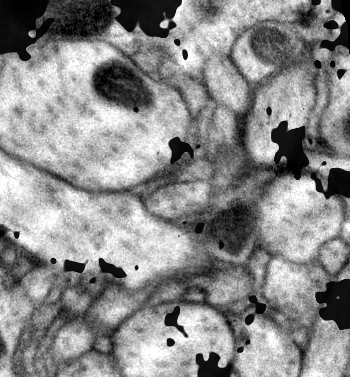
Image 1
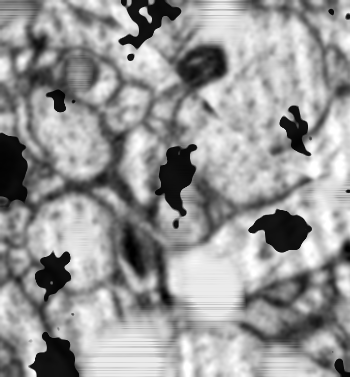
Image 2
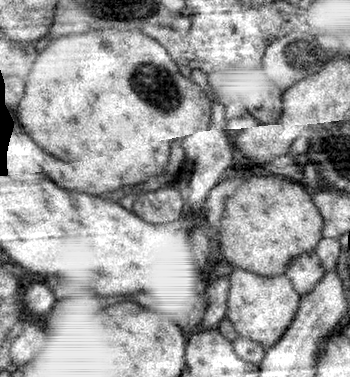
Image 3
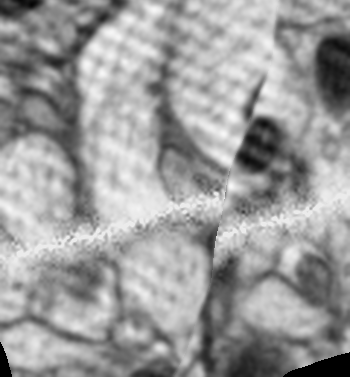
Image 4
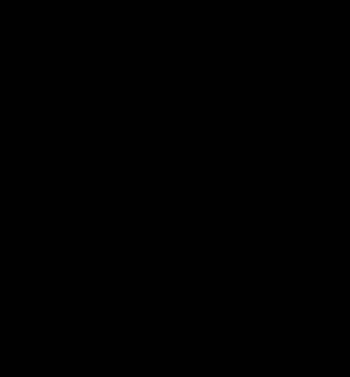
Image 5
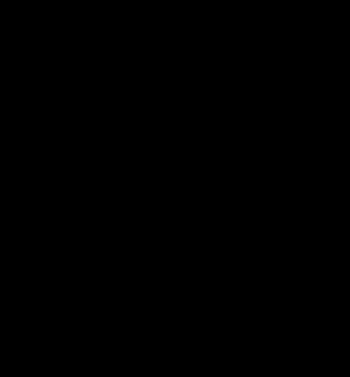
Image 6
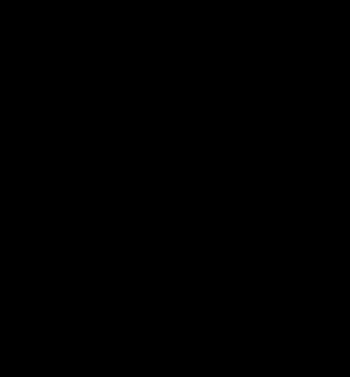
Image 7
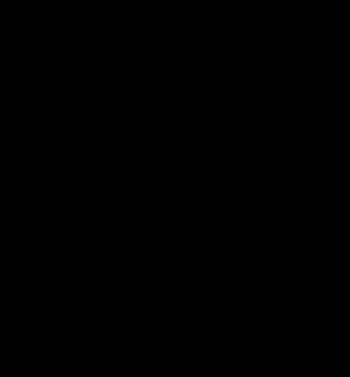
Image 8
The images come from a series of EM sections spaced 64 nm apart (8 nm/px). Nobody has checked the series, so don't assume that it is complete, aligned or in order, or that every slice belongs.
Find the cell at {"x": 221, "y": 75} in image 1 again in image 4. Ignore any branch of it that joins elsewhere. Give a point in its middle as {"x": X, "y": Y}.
{"x": 261, "y": 255}

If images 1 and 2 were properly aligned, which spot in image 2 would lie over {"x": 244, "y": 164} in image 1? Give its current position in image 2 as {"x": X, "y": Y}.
{"x": 117, "y": 178}

